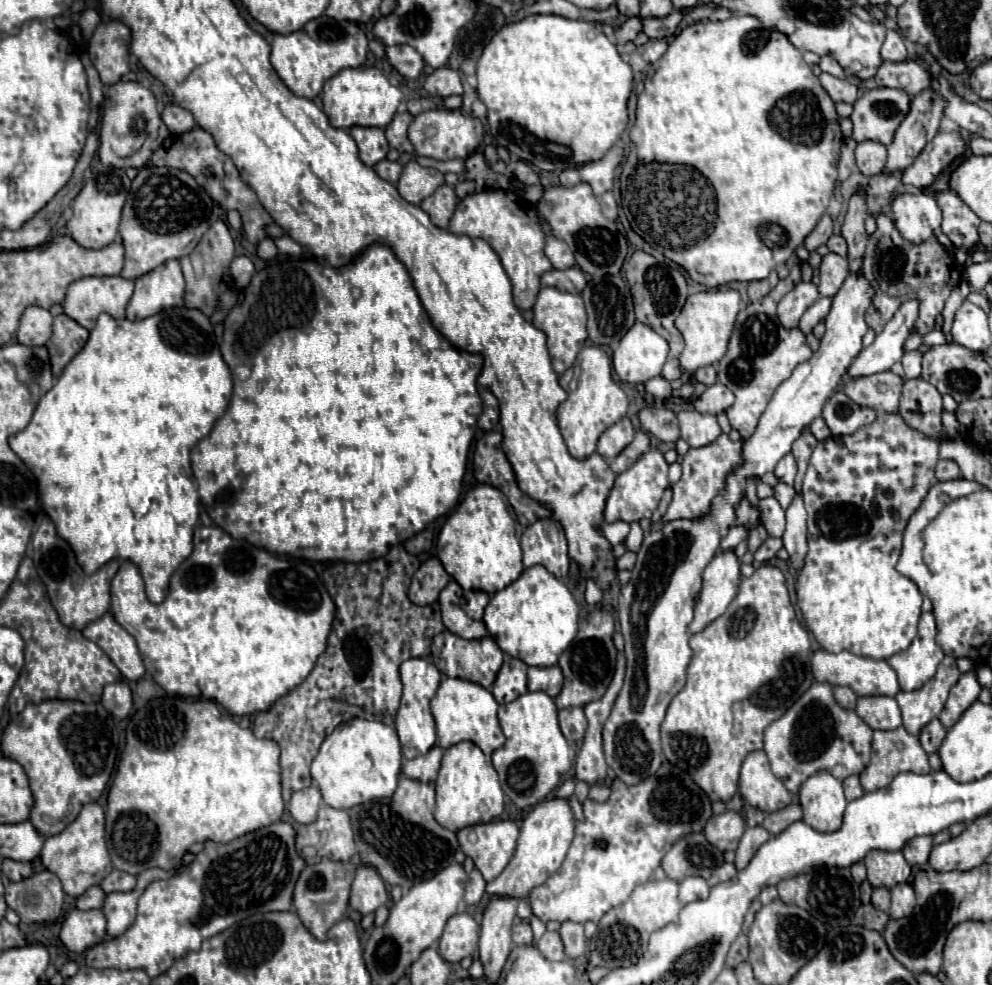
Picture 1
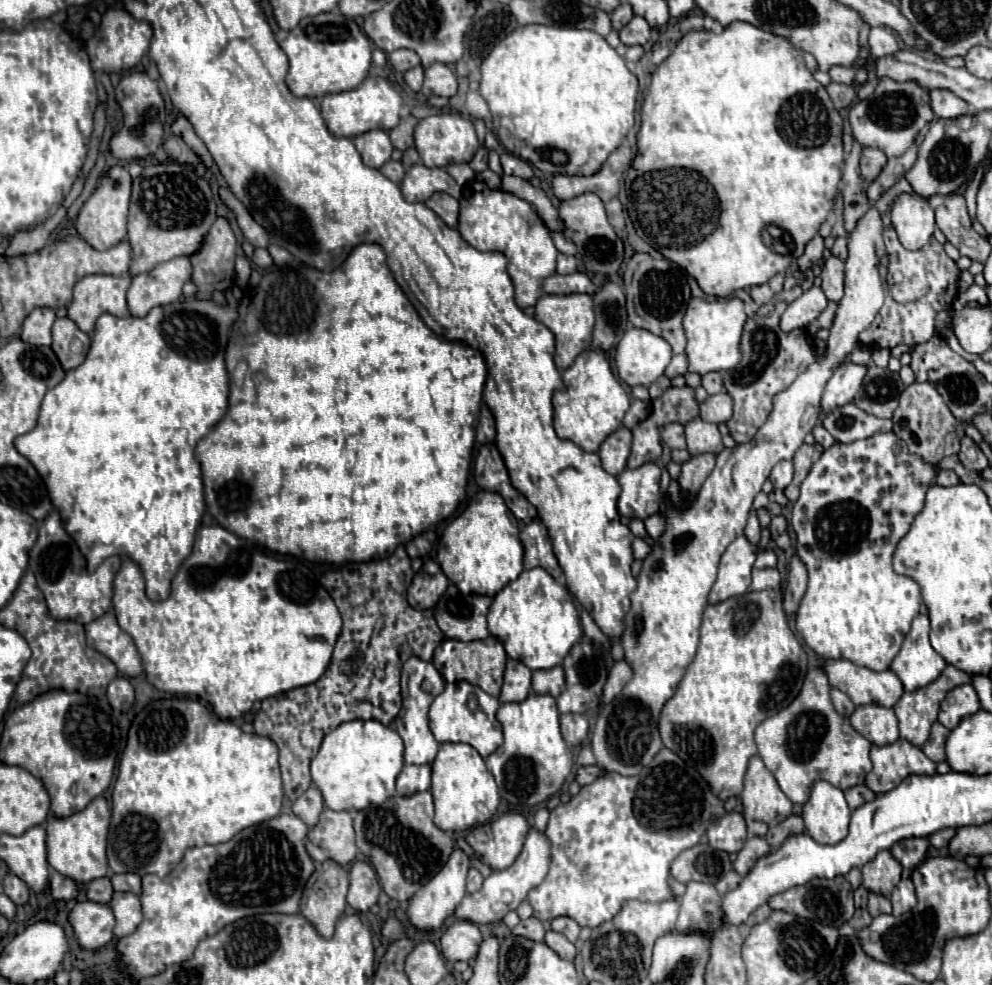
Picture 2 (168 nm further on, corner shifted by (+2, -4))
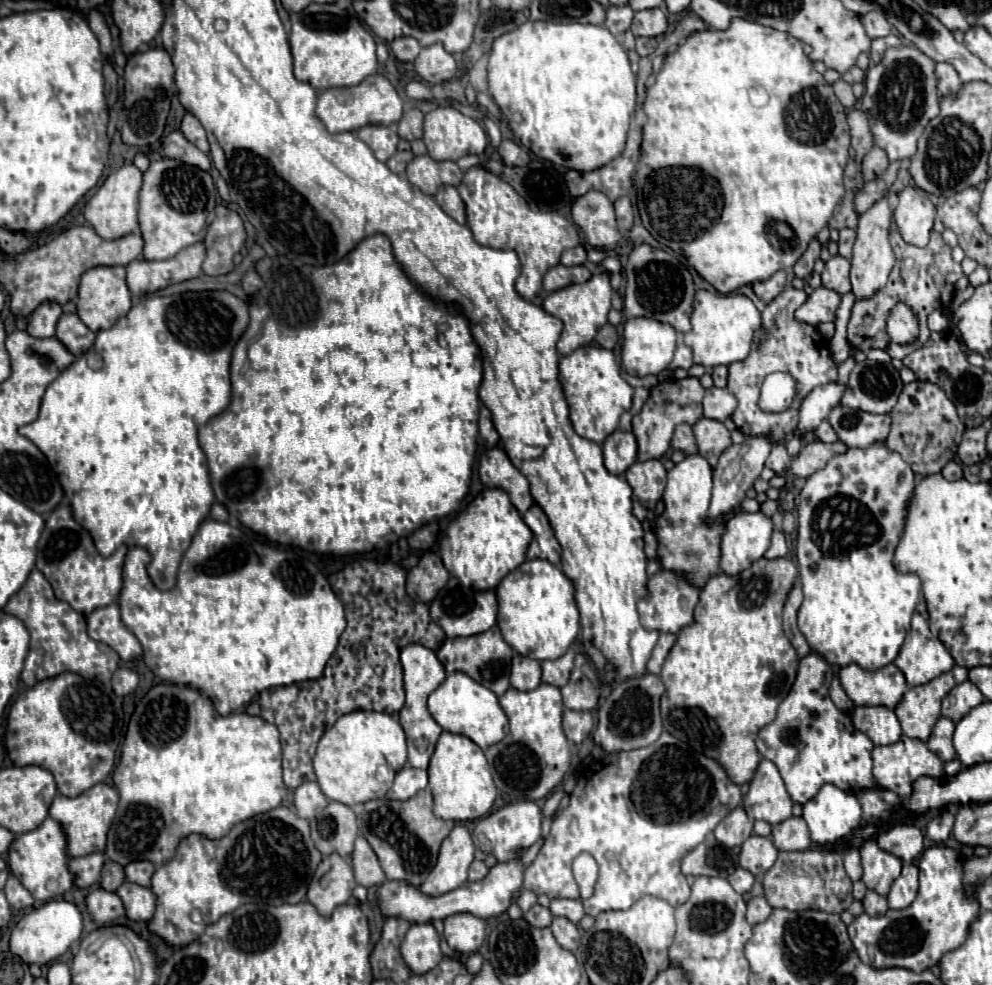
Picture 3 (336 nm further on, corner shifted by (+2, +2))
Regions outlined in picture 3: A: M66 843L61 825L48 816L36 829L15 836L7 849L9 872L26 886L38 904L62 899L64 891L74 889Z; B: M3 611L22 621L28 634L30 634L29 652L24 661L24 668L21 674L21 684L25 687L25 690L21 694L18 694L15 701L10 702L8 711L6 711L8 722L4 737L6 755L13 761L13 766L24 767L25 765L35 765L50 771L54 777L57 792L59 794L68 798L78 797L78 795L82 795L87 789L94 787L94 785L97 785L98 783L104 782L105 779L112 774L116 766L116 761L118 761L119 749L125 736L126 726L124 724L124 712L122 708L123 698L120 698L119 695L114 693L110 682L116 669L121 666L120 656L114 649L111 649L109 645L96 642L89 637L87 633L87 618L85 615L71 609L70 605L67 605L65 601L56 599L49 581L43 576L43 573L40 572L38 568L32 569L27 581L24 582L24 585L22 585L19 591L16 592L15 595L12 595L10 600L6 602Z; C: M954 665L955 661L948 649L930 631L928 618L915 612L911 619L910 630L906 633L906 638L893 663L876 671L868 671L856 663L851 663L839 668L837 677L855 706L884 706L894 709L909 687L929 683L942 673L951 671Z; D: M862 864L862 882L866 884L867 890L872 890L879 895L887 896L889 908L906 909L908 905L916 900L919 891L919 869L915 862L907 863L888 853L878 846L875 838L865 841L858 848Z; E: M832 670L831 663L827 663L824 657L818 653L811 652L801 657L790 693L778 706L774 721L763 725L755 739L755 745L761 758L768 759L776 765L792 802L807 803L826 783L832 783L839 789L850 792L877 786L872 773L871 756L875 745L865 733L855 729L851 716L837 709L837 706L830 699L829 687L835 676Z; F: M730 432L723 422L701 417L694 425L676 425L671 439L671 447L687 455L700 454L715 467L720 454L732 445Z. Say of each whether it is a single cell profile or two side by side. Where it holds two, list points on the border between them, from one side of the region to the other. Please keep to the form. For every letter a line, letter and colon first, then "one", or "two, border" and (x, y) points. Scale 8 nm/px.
A: one
B: two, border (109, 683), (83, 678), (66, 671), (39, 680), (25, 688)
C: two, border (894, 662), (893, 664), (903, 674), (909, 686)
D: two, border (903, 862), (898, 875), (890, 885), (887, 895)
E: one
F: two, border (692, 426), (691, 430), (698, 453)

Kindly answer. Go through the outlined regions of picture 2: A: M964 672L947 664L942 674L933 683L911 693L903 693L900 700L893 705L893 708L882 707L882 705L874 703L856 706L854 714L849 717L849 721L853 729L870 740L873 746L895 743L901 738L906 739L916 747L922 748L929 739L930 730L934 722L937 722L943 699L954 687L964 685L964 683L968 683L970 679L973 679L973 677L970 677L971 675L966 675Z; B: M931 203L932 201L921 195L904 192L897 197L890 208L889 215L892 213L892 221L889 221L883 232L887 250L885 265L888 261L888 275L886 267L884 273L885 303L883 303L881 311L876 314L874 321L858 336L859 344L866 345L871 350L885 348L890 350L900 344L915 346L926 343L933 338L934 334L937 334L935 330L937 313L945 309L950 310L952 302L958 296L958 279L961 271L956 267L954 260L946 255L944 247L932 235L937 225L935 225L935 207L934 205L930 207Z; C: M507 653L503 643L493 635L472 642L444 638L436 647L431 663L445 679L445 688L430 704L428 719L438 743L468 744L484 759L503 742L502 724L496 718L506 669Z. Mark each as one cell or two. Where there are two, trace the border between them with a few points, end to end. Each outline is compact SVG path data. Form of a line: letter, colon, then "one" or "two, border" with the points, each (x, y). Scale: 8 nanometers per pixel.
A: two, border (893, 708), (897, 718), (899, 737)
B: two, border (888, 224), (897, 234), (899, 241), (910, 250), (921, 248), (932, 236)
C: two, border (446, 683), (464, 679), (498, 698)

